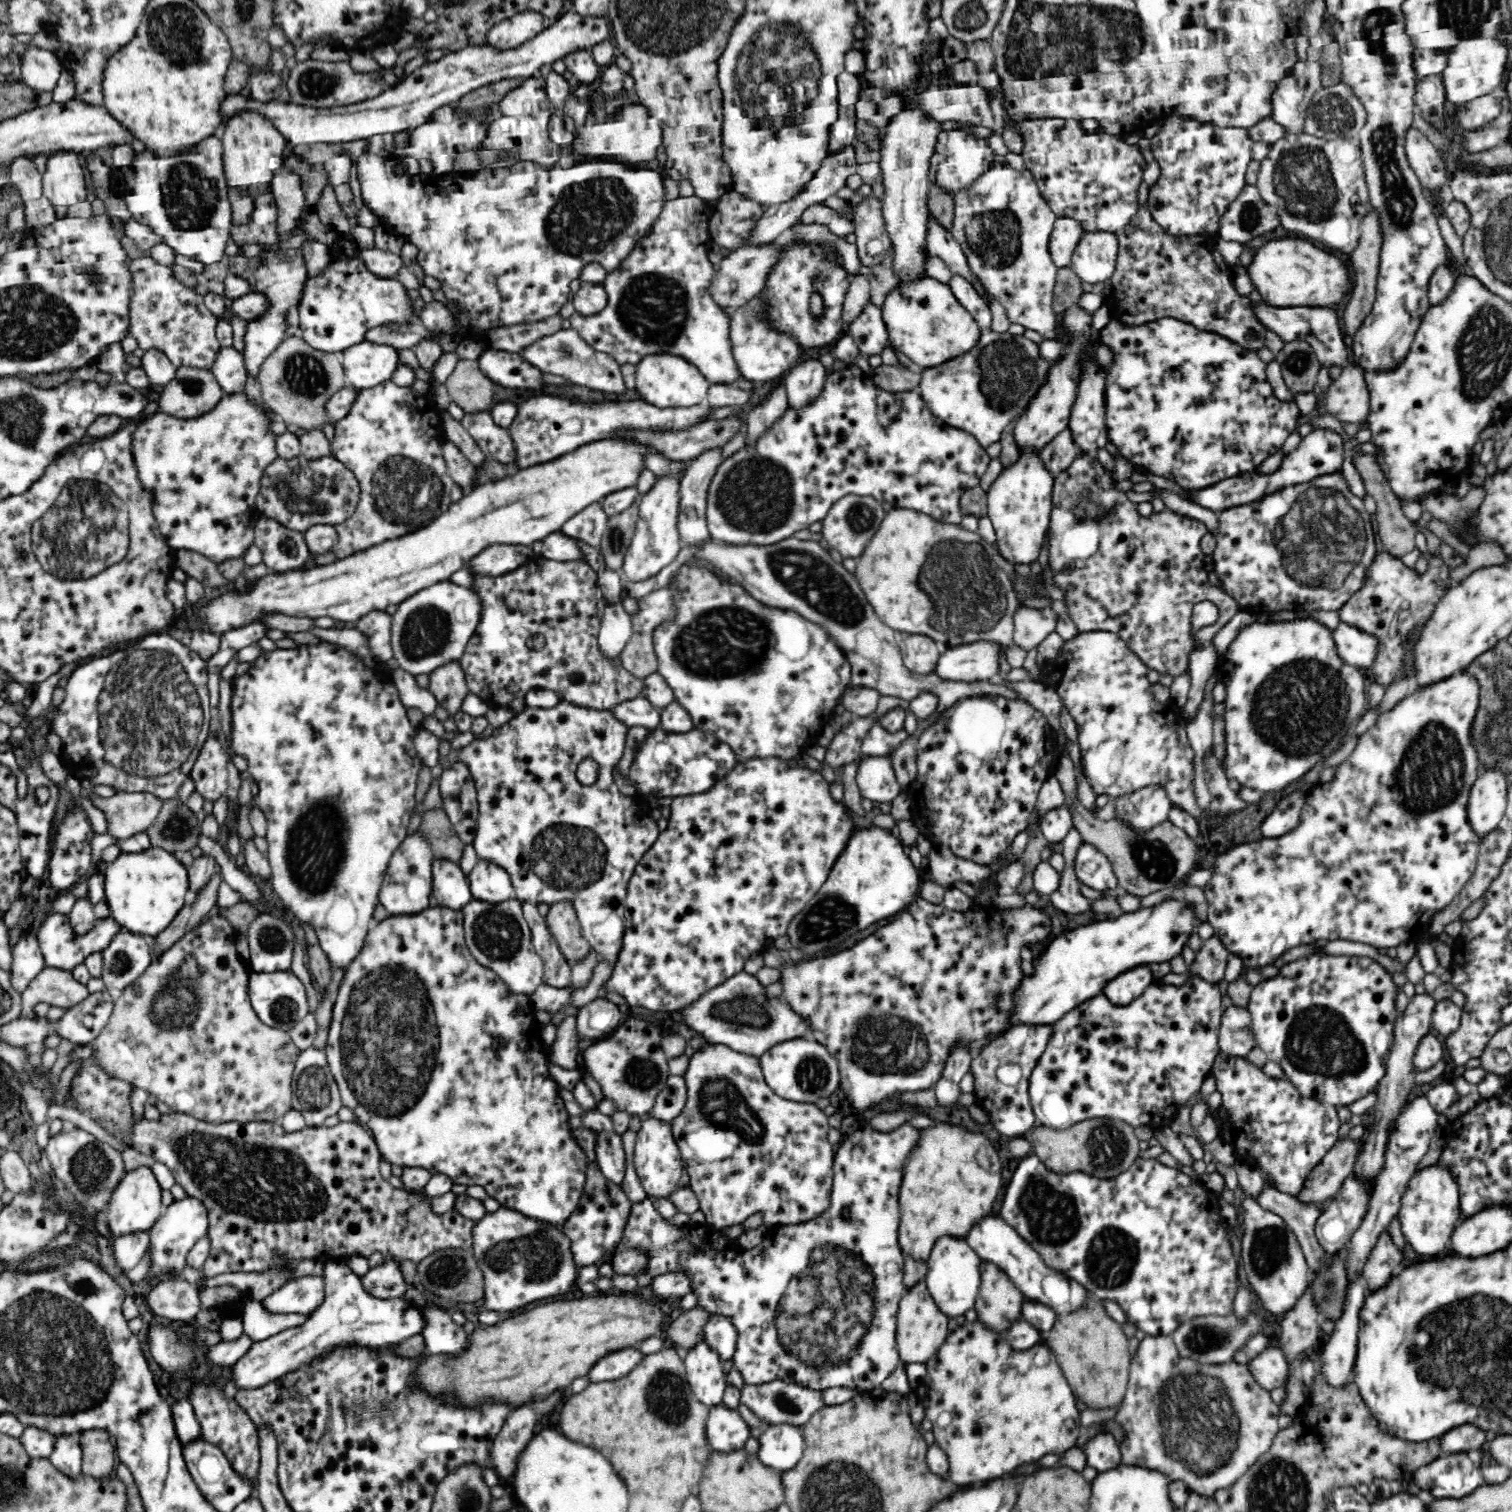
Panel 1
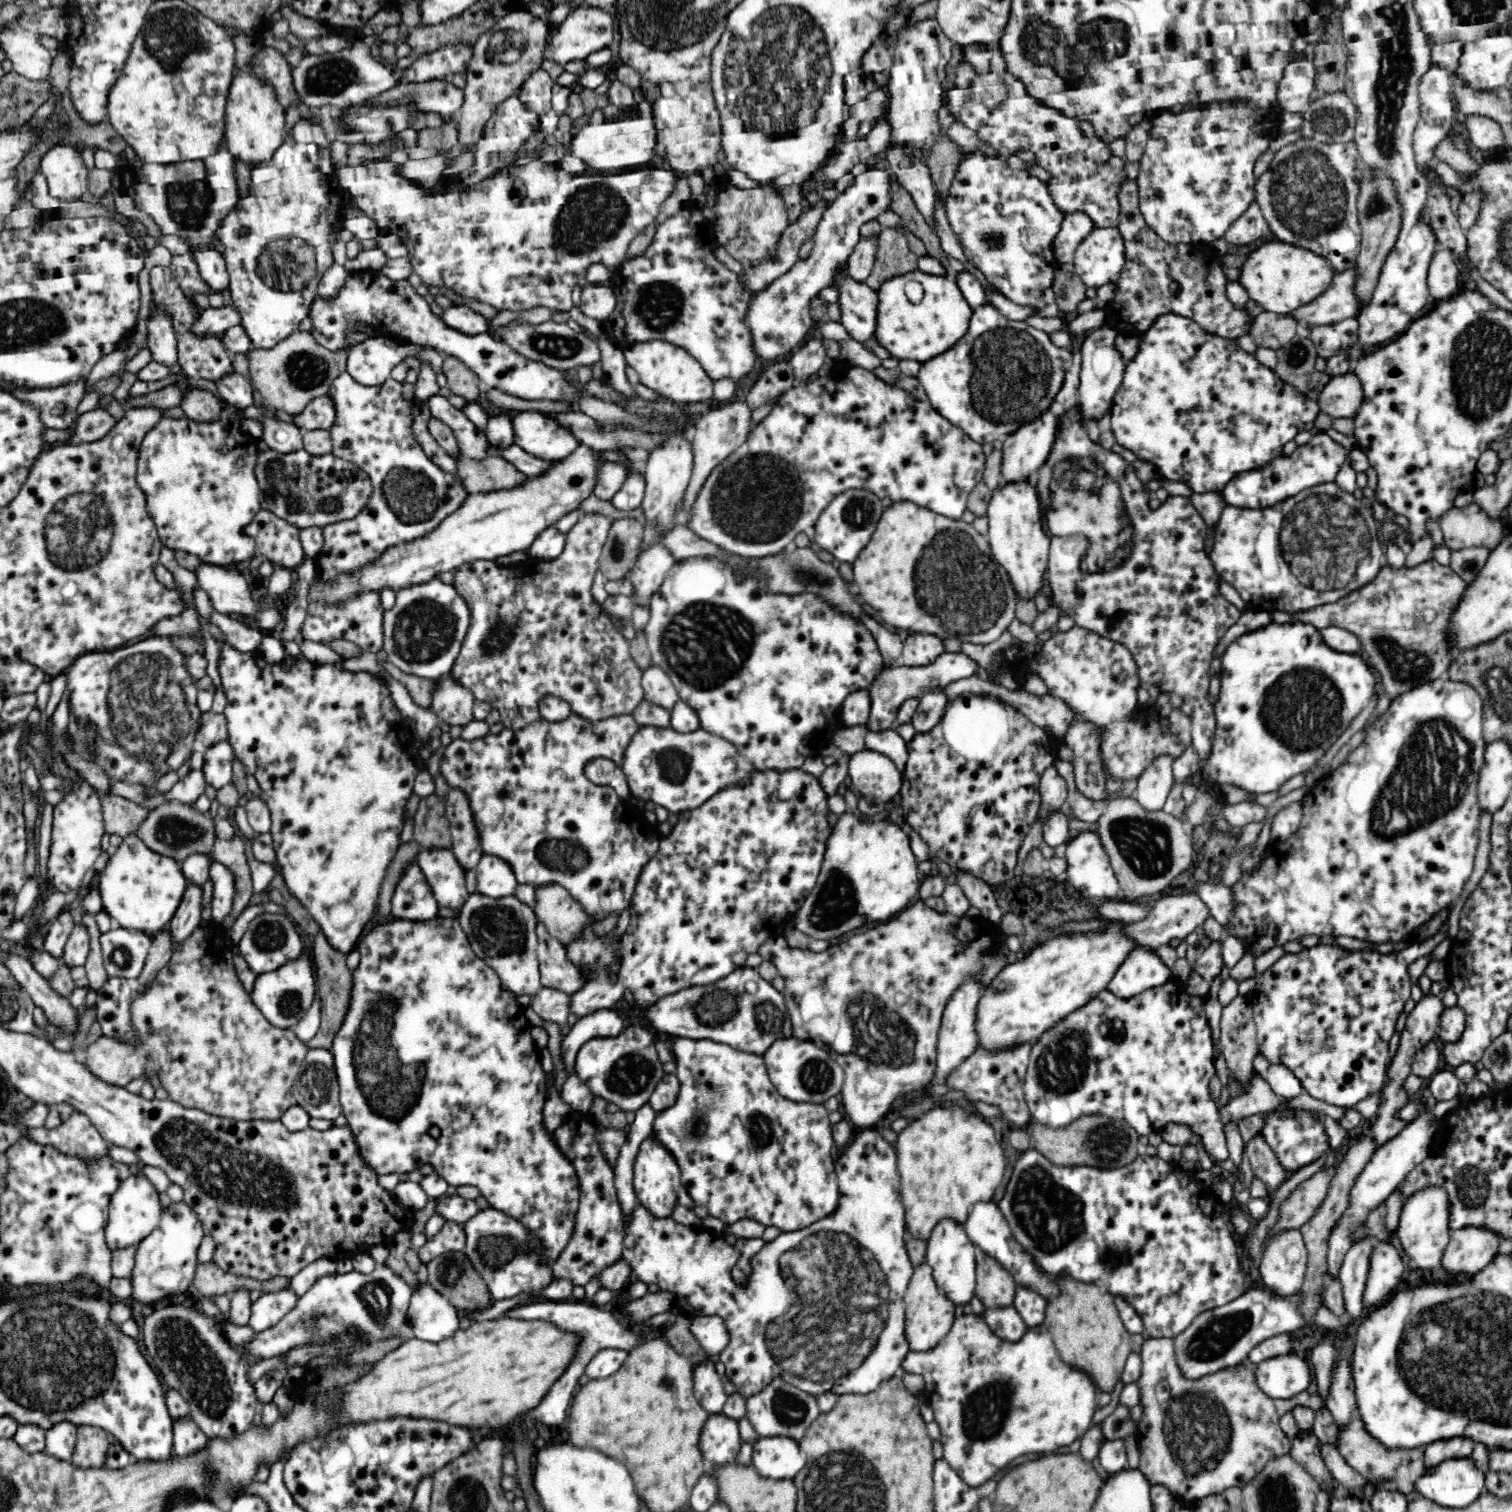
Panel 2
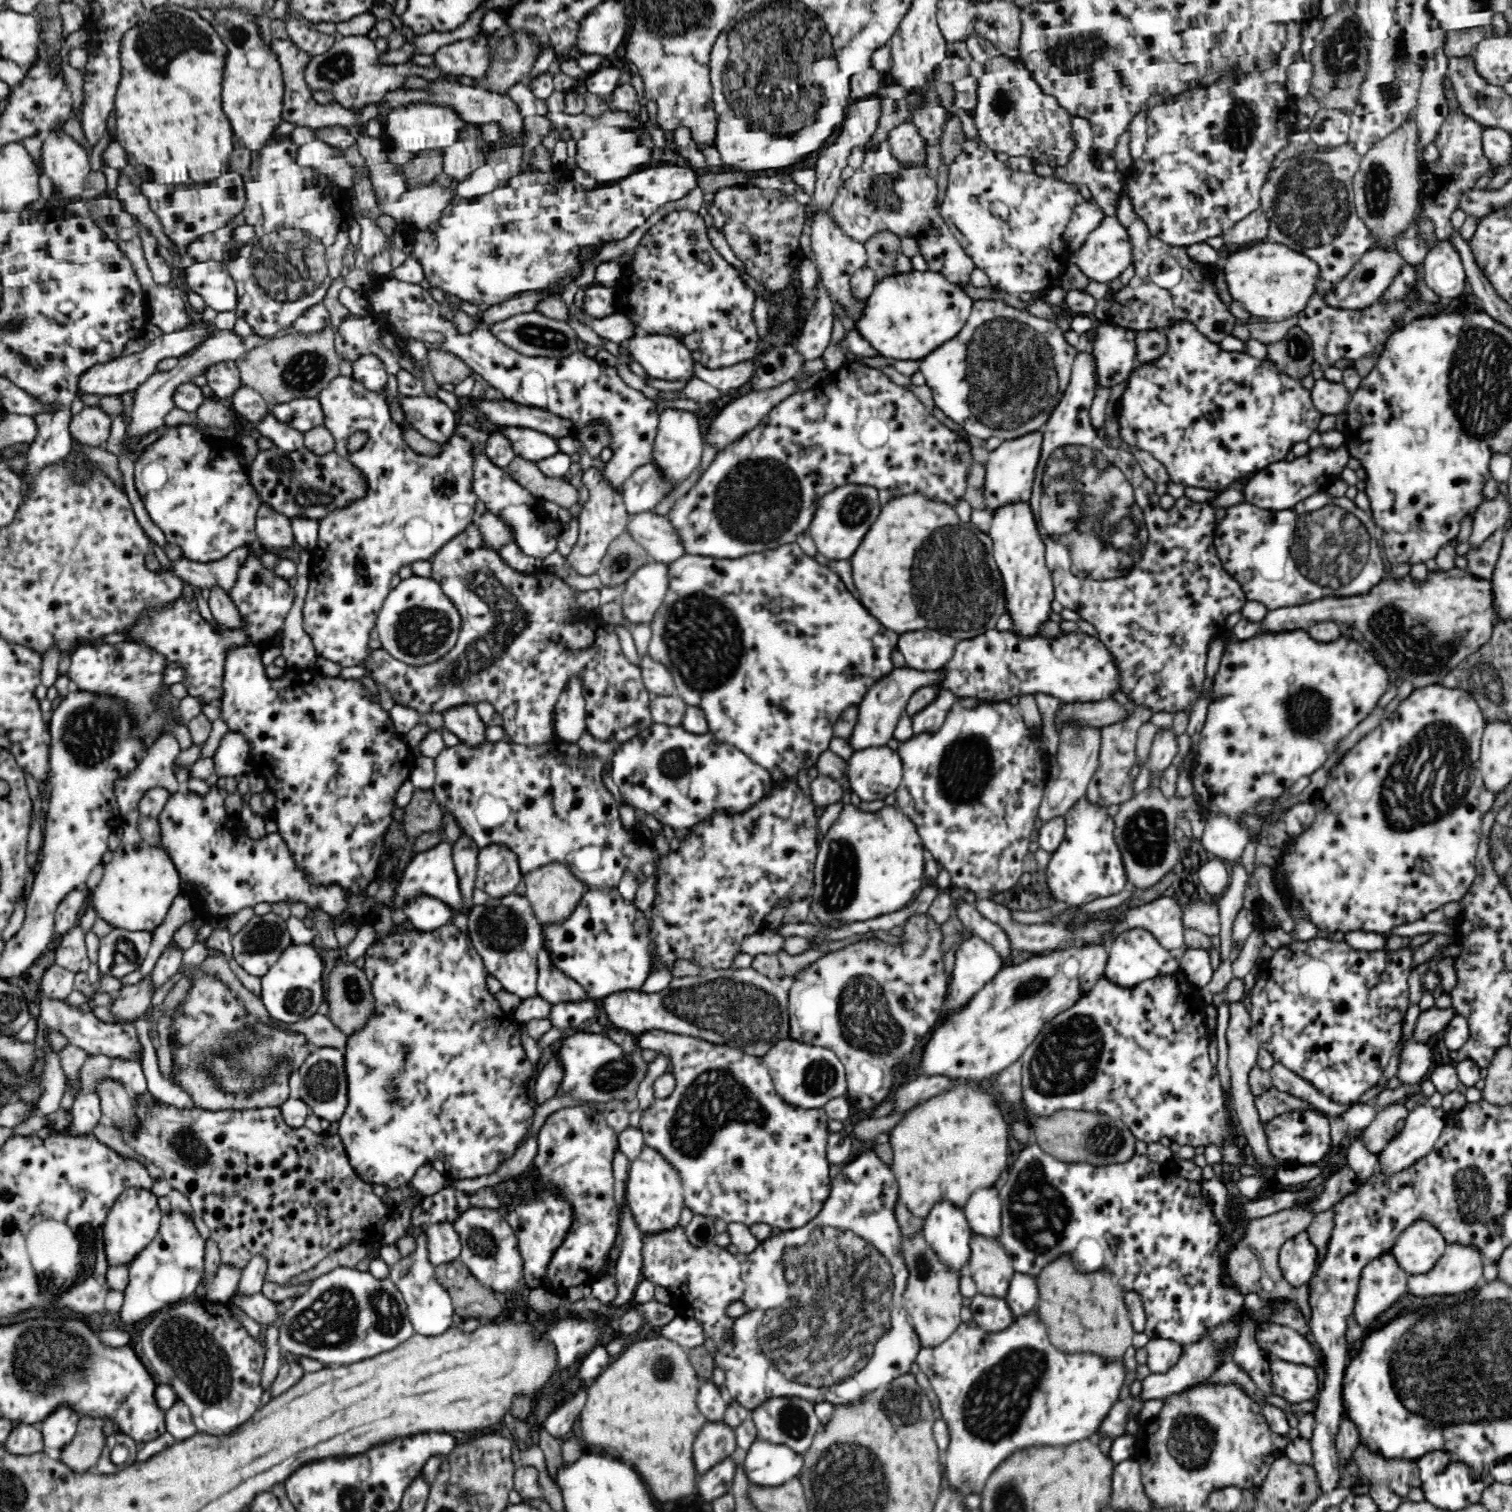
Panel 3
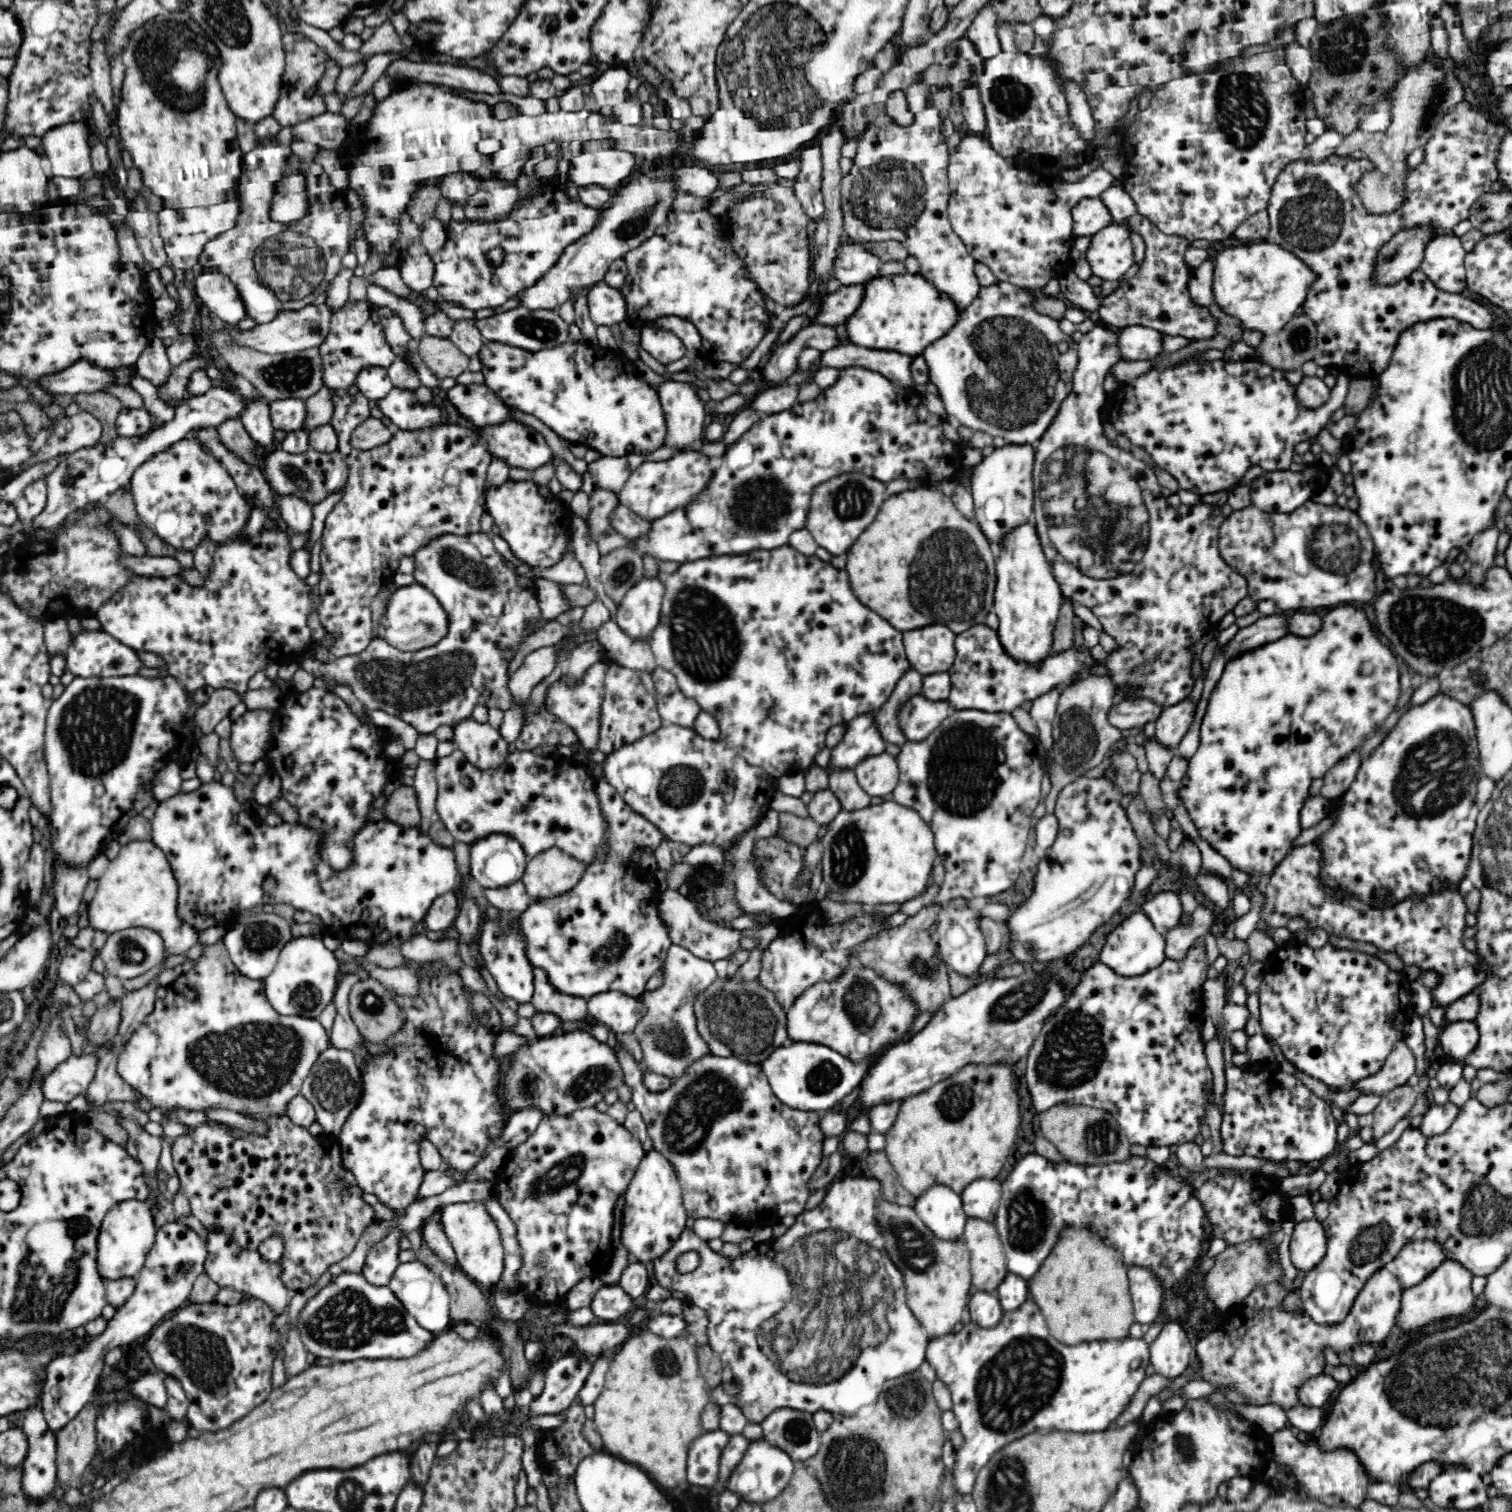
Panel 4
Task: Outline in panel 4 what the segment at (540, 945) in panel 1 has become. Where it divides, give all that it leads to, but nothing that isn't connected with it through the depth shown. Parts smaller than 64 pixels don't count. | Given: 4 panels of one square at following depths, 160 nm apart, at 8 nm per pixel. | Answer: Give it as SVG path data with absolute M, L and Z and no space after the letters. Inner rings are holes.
M534 967L534 994L531 1003L539 1010L539 1012L553 1012L561 1018L563 1022L572 1020L578 1022L586 1016L588 1012L587 999L570 996L559 990L555 990L548 975L543 968Z

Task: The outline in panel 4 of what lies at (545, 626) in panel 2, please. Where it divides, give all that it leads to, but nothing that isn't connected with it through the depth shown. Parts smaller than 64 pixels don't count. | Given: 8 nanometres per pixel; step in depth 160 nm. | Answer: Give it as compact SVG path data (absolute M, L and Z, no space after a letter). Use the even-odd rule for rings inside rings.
M588 484L589 513L585 520L587 533L598 546L599 539L609 534L614 534L615 528L611 525L616 507L620 504L618 493L602 488L597 484ZM478 530L464 536L447 534L431 540L425 547L418 549L413 556L415 562L414 578L422 586L429 588L439 603L448 613L449 629L447 635L437 645L426 647L416 652L404 653L390 646L384 639L378 637L360 653L344 658L331 658L330 664L321 664L318 660L308 659L301 666L314 676L328 674L340 684L348 686L367 709L384 710L396 715L403 722L412 725L418 733L434 733L443 725L454 727L463 719L469 718L474 708L479 705L488 709L500 709L504 712L514 711L523 716L521 732L516 741L518 751L533 751L544 744L555 746L562 751L569 749L577 742L578 737L572 727L550 713L546 698L542 706L534 712L533 696L528 701L516 702L508 688L513 673L509 672L518 647L537 630L546 624L538 597L533 586L522 586L516 578L518 575L507 567L505 559L496 551L492 543L492 534ZM606 654L601 655L598 660L598 663L606 665L606 670L604 670L604 680L602 680L604 690L602 690L600 741L597 750L602 750L609 755L617 748L633 744L636 740L655 732L663 726L663 722L657 710L656 696L644 687L637 671L618 664Z

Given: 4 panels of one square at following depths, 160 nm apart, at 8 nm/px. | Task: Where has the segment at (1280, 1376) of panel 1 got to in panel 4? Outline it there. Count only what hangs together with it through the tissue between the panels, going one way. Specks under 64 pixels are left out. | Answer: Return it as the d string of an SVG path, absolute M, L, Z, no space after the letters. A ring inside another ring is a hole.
M1324 1373L1306 1378L1296 1390L1300 1403L1310 1407L1320 1407L1324 1410L1328 1402L1334 1401L1336 1394L1338 1394L1338 1381Z

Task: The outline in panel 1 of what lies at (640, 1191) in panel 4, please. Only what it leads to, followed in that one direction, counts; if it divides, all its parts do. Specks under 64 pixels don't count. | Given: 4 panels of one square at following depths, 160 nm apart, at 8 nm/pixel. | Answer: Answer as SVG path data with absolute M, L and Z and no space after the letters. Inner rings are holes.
M651 1115L642 1117L640 1129L636 1131L633 1161L647 1196L667 1199L679 1188L680 1177L686 1172L679 1146L671 1132L671 1121L658 1120Z

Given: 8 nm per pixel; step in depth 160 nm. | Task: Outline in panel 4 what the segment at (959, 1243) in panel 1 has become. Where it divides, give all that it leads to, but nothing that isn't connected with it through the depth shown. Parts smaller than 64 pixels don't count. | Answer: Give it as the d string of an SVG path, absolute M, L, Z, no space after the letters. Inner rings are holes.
M948 1186L928 1188L916 1200L915 1212L935 1238L949 1244L963 1241L969 1218L963 1212L961 1196Z

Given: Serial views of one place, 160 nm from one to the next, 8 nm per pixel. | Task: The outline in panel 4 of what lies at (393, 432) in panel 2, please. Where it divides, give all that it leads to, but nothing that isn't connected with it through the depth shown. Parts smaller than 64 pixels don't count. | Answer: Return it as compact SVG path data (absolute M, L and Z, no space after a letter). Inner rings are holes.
M332 388L330 389L330 395L332 395L332 416L328 420L328 424L332 426L332 429L336 431L336 437L338 437L338 453L342 454L342 458L348 467L349 475L347 476L347 483L345 484L344 494L342 499L338 504L333 506L331 512L326 516L323 528L323 534L321 536L321 550L320 550L320 579L316 585L316 590L318 592L318 604L317 604L317 614L318 618L328 635L328 639L332 641L332 644L328 646L328 651L330 652L331 658L344 658L350 655L360 654L369 644L372 642L372 619L370 619L370 614L372 614L371 606L372 601L380 592L381 588L385 585L389 585L393 576L399 572L399 562L404 557L412 557L417 554L418 549L425 547L431 540L435 538L452 534L458 536L464 536L466 534L472 534L472 532L478 532L480 530L480 516L487 512L485 507L485 492L484 488L487 486L487 470L489 464L492 460L492 455L488 452L488 447L483 443L483 438L479 436L476 430L468 429L466 427L461 427L460 425L444 424L436 427L435 429L426 429L423 431L408 431L402 429L395 429L393 437L390 442L386 444L380 444L376 448L369 450L360 450L354 448L350 444L350 439L354 429L371 417L370 414L370 400L366 398L360 391L356 394L350 394L347 390L343 388ZM448 470L456 470L460 475L460 482L458 484L448 484L444 480L444 474Z

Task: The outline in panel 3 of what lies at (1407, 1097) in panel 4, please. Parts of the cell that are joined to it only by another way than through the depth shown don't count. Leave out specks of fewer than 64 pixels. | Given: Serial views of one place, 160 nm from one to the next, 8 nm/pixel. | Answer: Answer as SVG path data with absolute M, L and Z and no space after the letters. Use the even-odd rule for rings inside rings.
M1404 1102L1379 1108L1374 1120L1363 1129L1362 1145L1372 1154L1380 1152L1397 1134L1395 1124L1398 1120L1405 1120L1408 1109Z

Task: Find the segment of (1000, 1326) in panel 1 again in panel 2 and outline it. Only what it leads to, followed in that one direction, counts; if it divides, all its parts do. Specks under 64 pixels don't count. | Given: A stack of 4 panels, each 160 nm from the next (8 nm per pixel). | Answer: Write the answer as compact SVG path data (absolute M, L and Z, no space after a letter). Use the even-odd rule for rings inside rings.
M982 1250L976 1251L977 1296L985 1309L998 1310L1013 1306L1017 1284L1012 1275L996 1261L986 1255Z

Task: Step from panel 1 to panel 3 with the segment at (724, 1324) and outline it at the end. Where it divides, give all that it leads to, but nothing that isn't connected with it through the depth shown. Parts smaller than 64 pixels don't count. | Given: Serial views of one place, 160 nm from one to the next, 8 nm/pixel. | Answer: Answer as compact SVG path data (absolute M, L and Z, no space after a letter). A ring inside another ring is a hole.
M674 1318L670 1324L662 1327L662 1337L676 1341L688 1349L701 1348L708 1338L704 1327L692 1319Z

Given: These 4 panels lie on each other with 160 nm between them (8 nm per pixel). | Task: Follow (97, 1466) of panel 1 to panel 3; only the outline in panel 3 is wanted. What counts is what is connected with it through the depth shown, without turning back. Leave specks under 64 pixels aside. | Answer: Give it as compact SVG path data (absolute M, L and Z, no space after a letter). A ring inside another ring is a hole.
M81 1416L74 1438L61 1450L61 1462L67 1464L74 1472L95 1469L107 1439L103 1425L102 1419Z

